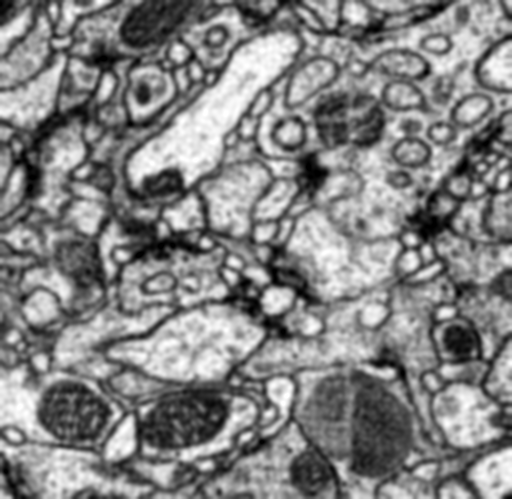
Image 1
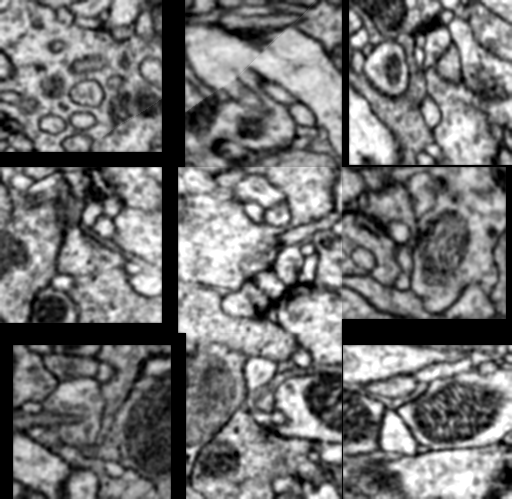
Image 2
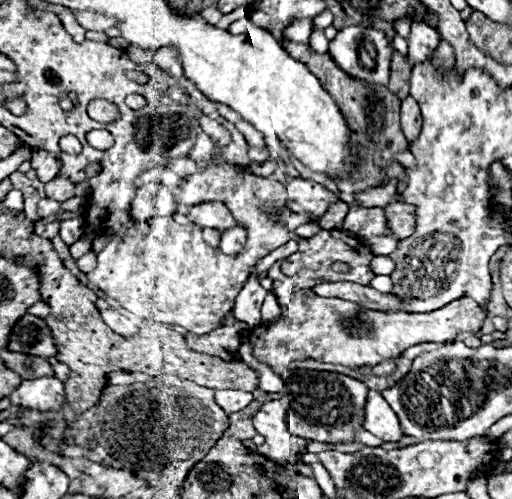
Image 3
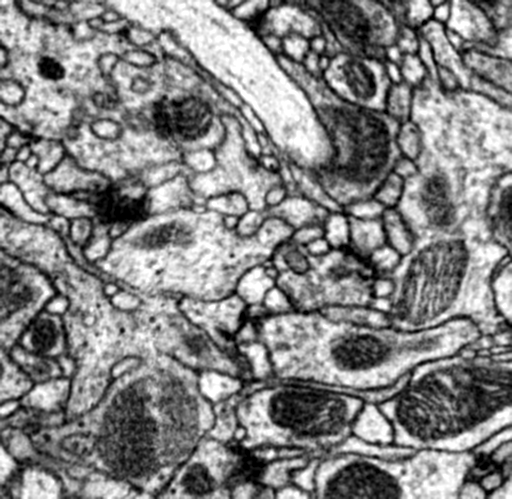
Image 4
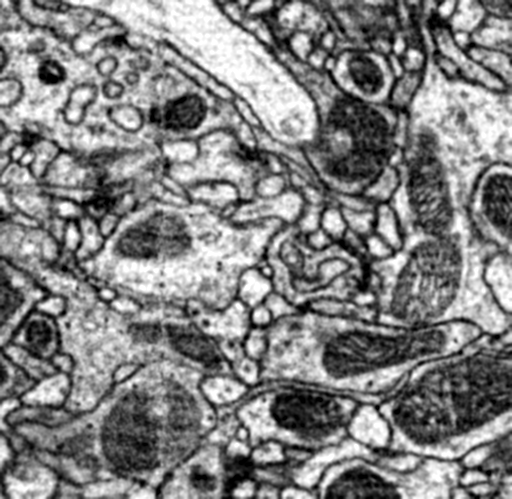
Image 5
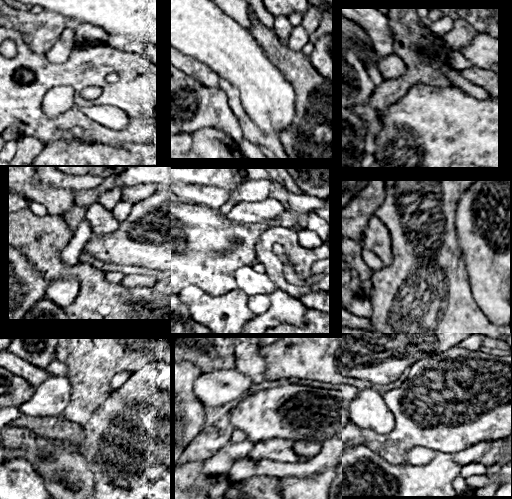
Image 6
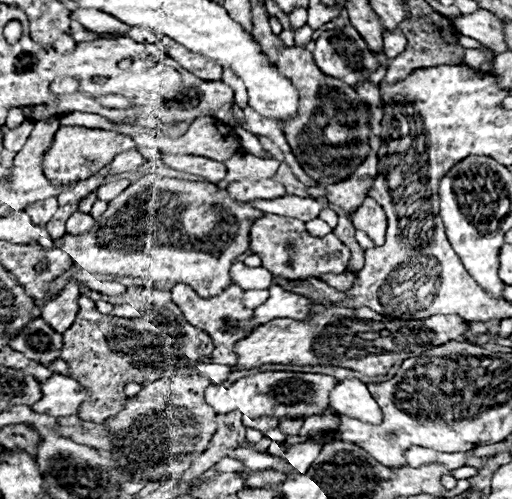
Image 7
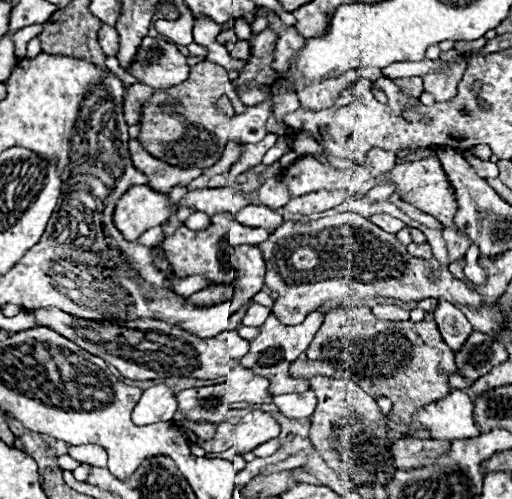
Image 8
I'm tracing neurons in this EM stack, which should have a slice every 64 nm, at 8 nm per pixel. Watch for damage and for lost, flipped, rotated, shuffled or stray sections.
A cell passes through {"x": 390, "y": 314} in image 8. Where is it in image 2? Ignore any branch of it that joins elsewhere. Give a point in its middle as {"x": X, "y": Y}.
{"x": 145, "y": 283}

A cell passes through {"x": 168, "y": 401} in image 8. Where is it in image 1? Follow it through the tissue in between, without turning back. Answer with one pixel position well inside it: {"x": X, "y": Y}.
{"x": 122, "y": 445}

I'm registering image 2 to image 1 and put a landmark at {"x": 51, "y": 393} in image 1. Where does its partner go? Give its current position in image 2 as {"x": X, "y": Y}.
{"x": 477, "y": 397}

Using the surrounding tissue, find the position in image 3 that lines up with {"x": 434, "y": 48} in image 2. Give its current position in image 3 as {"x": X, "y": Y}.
{"x": 422, "y": 47}

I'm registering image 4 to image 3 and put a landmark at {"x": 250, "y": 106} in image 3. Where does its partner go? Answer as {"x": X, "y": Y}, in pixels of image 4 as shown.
{"x": 255, "y": 94}

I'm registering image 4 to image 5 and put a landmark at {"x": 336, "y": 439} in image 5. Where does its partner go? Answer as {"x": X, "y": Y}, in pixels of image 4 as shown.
{"x": 333, "y": 435}

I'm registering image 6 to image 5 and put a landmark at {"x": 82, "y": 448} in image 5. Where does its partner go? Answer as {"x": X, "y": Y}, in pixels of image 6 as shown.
{"x": 76, "y": 458}

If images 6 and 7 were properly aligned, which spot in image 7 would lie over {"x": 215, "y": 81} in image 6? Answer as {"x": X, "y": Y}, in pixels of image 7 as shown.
{"x": 221, "y": 79}

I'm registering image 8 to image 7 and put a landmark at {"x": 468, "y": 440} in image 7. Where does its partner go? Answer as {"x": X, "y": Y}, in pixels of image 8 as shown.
{"x": 54, "y": 427}

